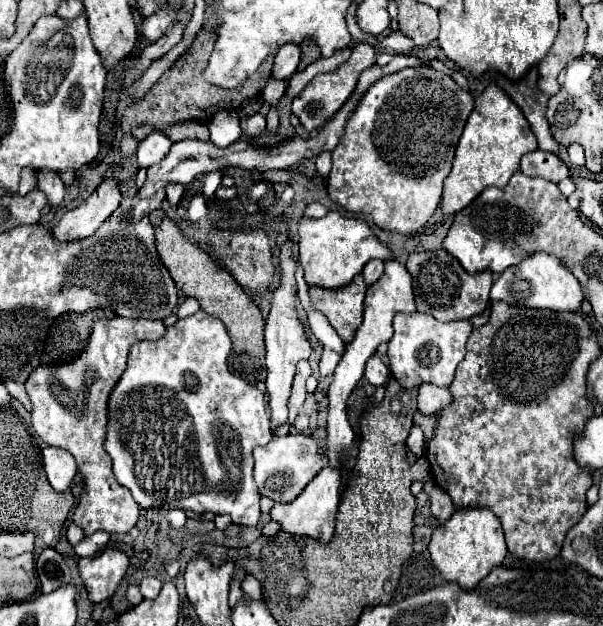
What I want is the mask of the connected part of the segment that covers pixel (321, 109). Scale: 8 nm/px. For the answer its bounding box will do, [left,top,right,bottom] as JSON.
[291,44,377,132]

